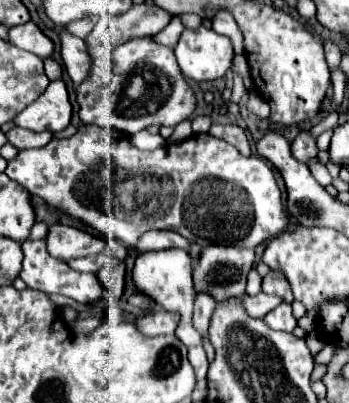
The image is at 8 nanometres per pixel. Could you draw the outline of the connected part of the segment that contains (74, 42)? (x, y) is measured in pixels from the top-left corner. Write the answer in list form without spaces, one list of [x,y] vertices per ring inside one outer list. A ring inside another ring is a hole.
[[[66,30],[60,34],[62,38],[62,60],[66,64],[66,70],[74,82],[74,86],[80,86],[92,68],[92,58],[88,54],[88,46],[84,40],[68,34]]]

